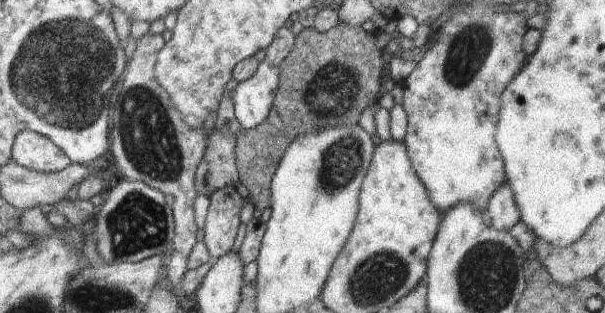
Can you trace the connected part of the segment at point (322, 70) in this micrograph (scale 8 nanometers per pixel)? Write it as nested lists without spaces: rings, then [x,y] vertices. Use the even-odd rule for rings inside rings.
[[[341,22],[326,33],[319,32],[314,26],[303,29],[295,37],[295,44],[289,56],[279,67],[279,86],[273,99],[272,111],[261,124],[250,130],[241,129],[236,135],[235,154],[240,182],[249,190],[249,200],[253,208],[265,210],[272,208],[270,182],[286,148],[297,136],[307,132],[319,132],[331,126],[358,124],[359,116],[365,108],[376,105],[381,92],[381,70],[383,70],[382,48],[377,48],[376,32],[367,32],[361,25],[352,27]]]

